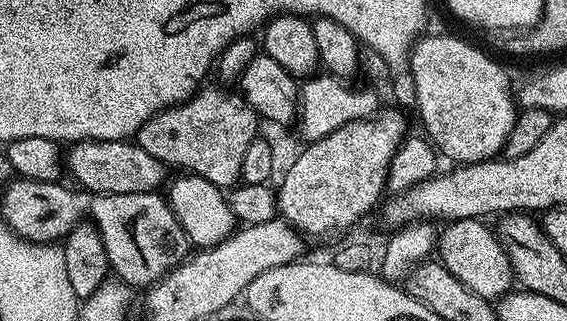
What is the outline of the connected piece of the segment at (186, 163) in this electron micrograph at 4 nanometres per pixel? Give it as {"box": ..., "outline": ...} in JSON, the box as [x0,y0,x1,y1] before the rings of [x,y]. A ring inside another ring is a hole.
{"box":[138,88,258,190],"outline":[[[201,88],[191,99],[177,103],[167,109],[160,110],[140,128],[138,143],[147,153],[154,155],[165,167],[172,165],[176,171],[187,171],[189,174],[214,183],[219,189],[227,190],[240,181],[242,159],[246,159],[246,151],[252,141],[257,140],[256,124],[258,118],[252,108],[243,100],[220,101],[220,93],[216,89]]]}

